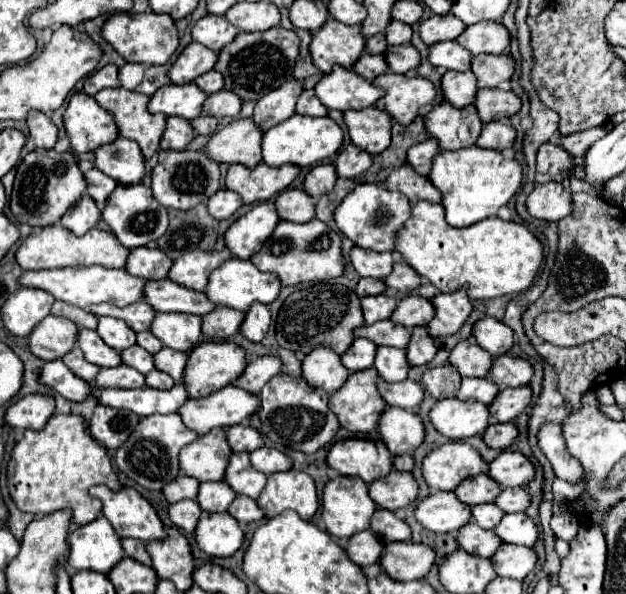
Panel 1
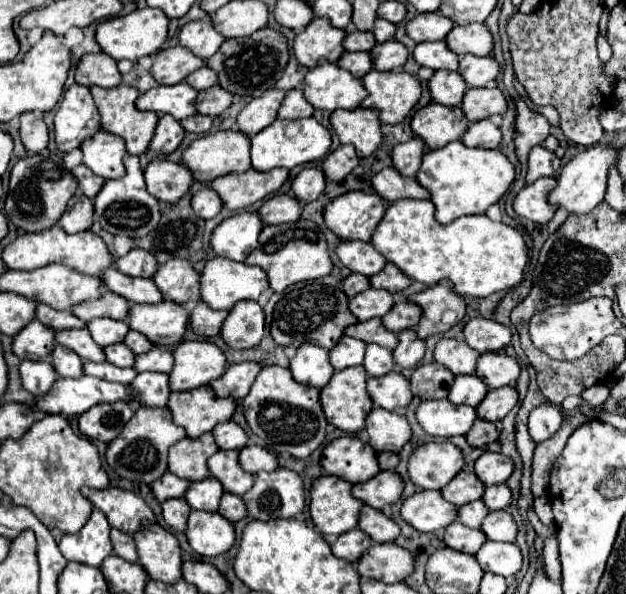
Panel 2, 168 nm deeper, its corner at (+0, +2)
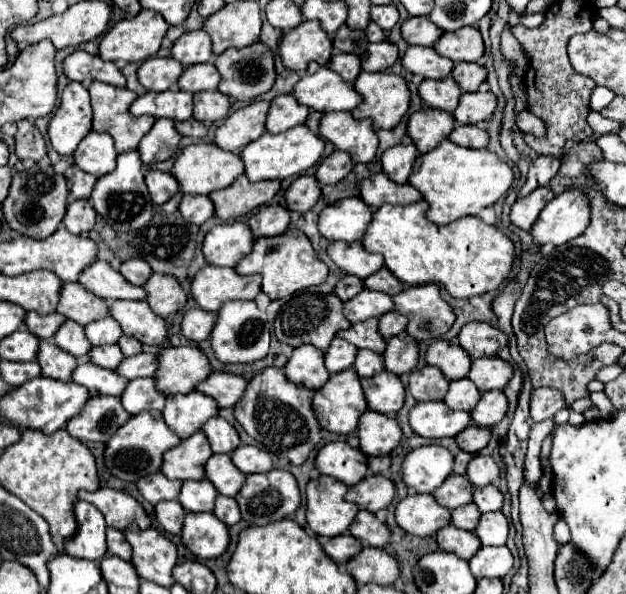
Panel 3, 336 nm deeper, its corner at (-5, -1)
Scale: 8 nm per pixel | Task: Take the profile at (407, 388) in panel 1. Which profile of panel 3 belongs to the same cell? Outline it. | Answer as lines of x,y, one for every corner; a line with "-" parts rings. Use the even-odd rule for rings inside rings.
381,371
369,379
363,379
363,391
369,409
379,413
397,413
405,403
405,387
393,373

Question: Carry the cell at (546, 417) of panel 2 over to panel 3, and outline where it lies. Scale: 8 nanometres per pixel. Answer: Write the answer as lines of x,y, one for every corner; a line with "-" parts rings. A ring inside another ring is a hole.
551,387
533,389
533,393
531,393
533,423
541,423
545,419
551,419
563,407
567,407
567,405
563,401
563,395
557,389
551,389

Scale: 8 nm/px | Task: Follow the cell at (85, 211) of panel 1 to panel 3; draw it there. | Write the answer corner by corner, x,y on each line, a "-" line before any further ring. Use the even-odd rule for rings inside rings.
79,199
79,201
69,203
63,223
65,223
65,227
71,233
75,233
75,235
87,235
93,229
93,225
95,225
95,217
97,217
97,213
95,213
91,201

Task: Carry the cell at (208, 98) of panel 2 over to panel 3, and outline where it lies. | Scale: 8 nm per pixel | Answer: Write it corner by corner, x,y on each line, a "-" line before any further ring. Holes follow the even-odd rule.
219,91
195,93
193,103
195,103
193,117
197,121
203,121
203,123
213,123
213,121
225,119
227,113
229,113
229,107
231,107
229,97
219,93

